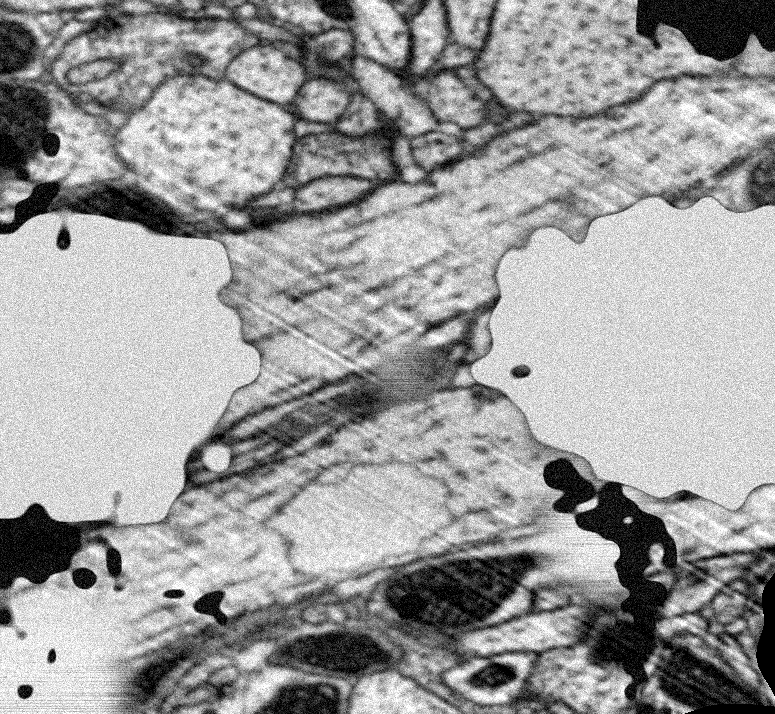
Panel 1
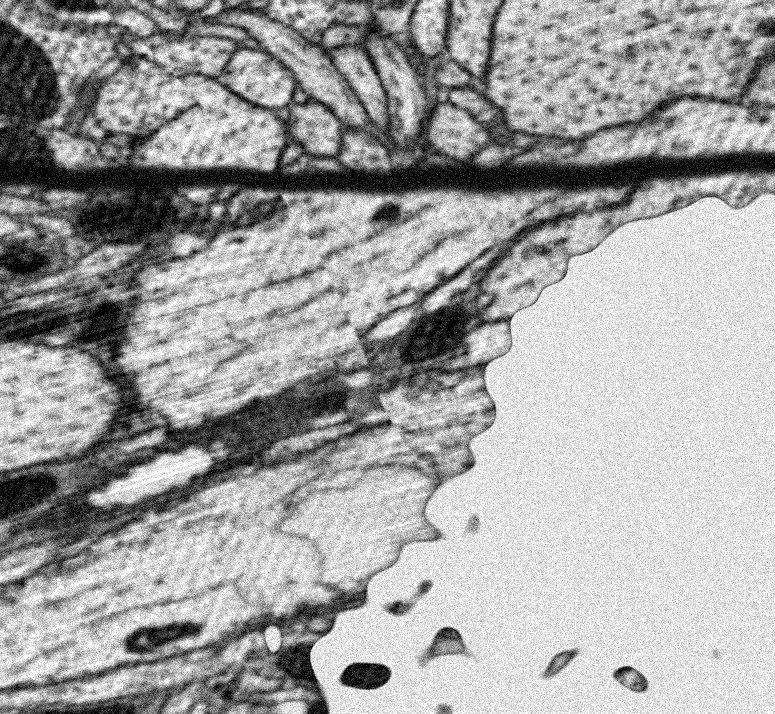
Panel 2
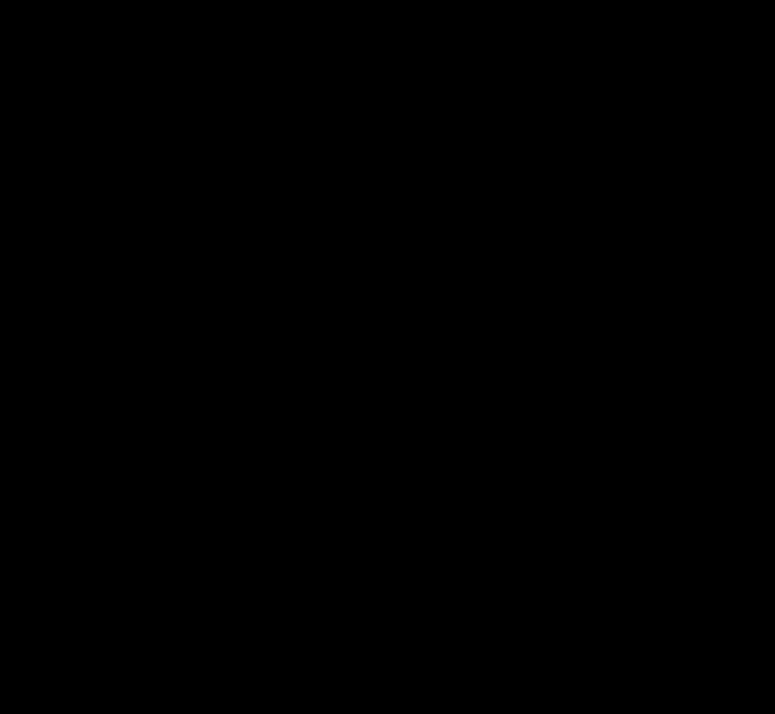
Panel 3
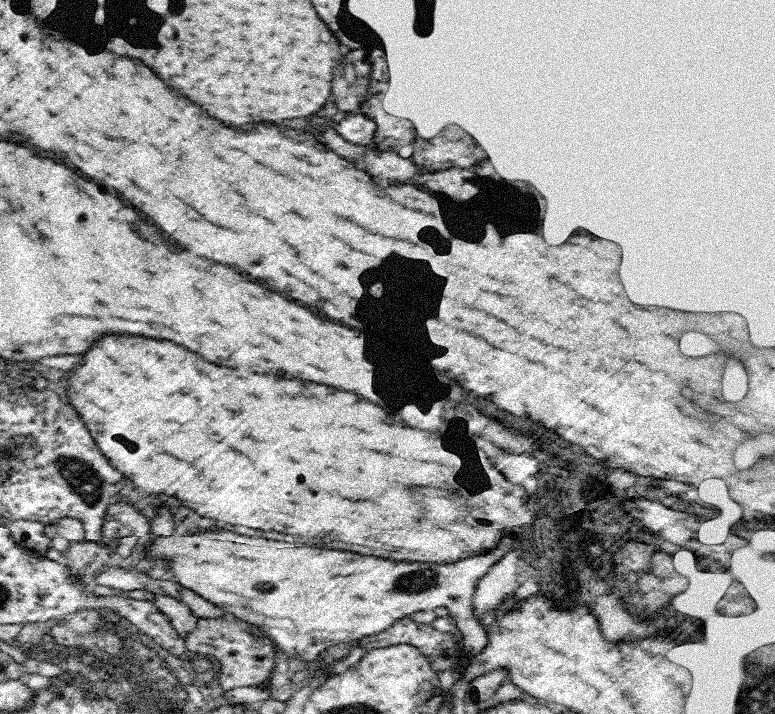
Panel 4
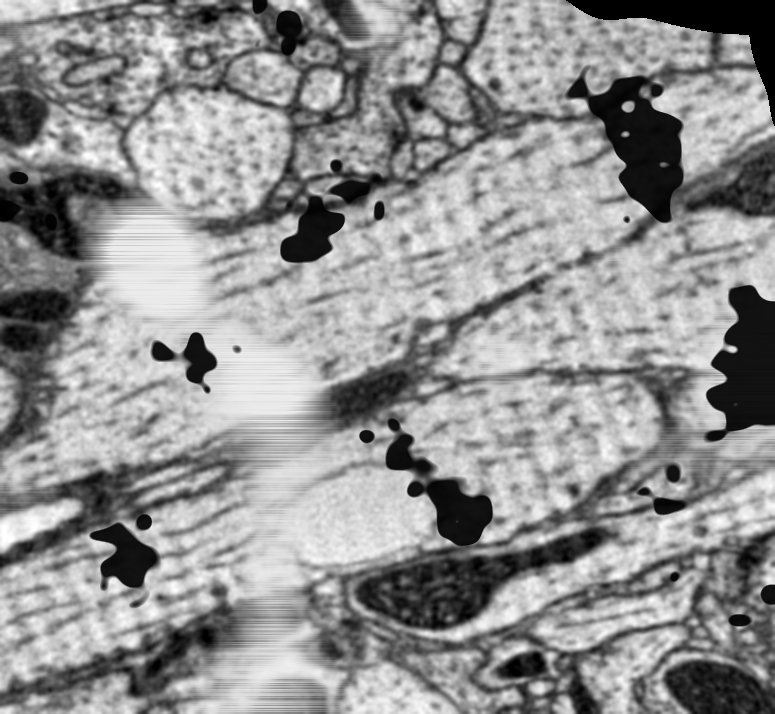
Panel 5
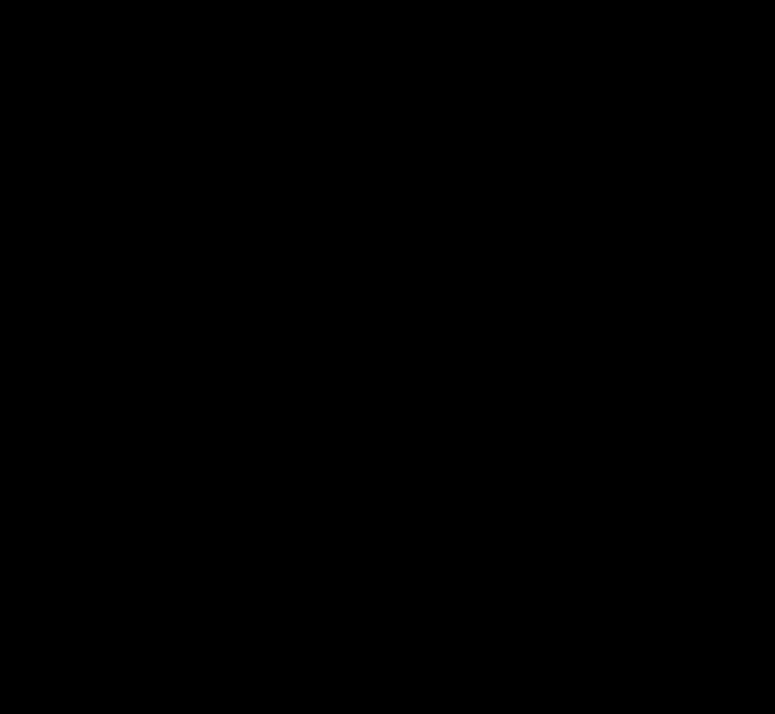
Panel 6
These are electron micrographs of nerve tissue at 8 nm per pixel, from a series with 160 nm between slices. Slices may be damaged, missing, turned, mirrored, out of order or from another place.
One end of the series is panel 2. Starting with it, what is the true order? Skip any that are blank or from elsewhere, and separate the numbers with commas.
2, 1, 5, 4

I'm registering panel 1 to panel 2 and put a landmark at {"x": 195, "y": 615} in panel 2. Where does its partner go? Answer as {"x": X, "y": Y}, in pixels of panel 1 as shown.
{"x": 186, "y": 607}

